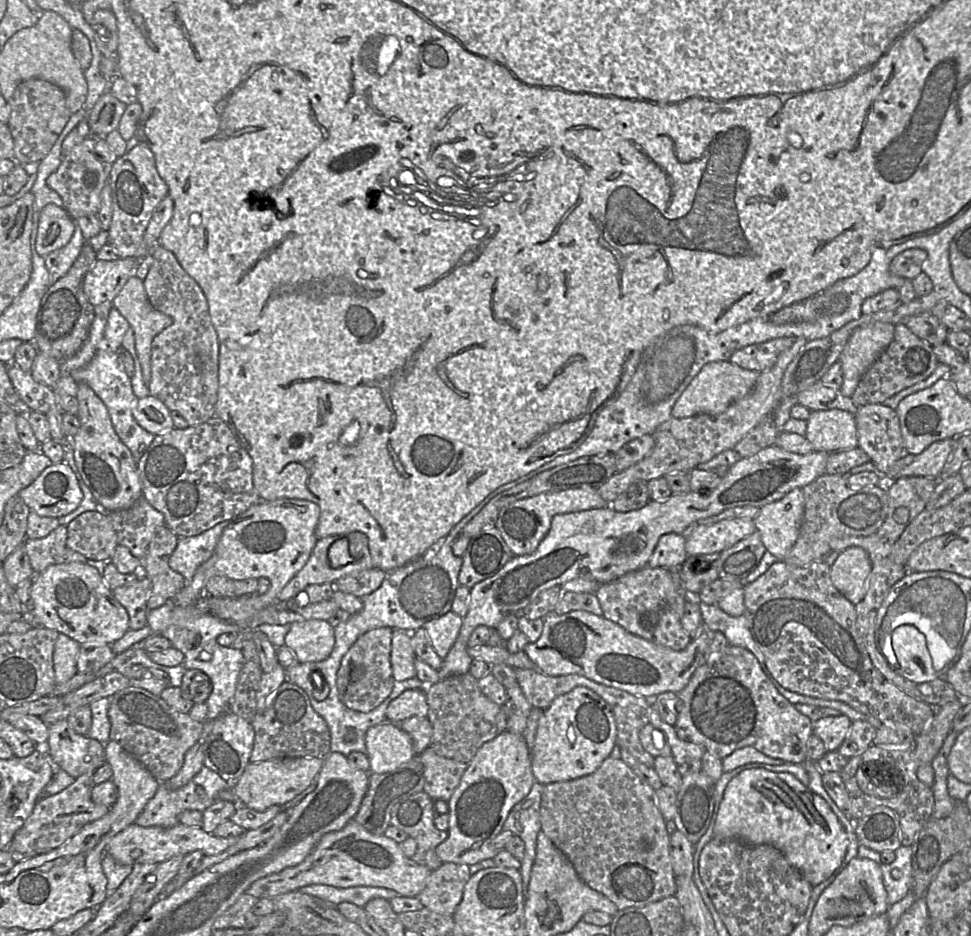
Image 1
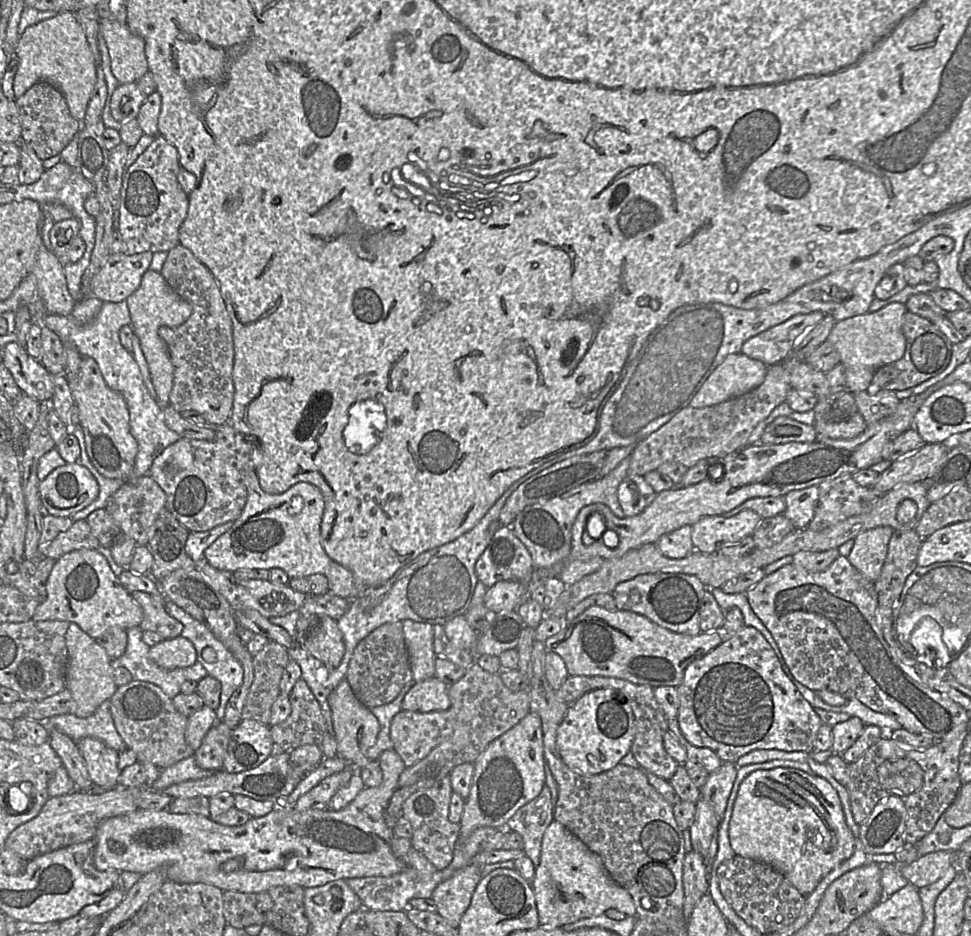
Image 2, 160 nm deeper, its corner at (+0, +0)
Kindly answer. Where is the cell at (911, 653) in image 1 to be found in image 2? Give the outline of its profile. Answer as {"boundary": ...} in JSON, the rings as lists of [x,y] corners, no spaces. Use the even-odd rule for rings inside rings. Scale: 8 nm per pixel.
{"boundary":[[[931,618],[922,619],[912,631],[909,637],[909,644],[914,649],[915,653],[910,653],[916,657],[926,652],[926,644],[931,644],[937,651],[933,655],[933,665],[936,667],[945,667],[940,650],[944,649],[942,640],[942,630],[938,623]]]}

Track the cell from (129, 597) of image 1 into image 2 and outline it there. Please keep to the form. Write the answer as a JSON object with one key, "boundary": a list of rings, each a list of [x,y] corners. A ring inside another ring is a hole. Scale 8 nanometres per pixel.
{"boundary":[[[135,591],[131,593],[131,596],[140,605],[143,612],[139,625],[142,631],[157,632],[165,639],[175,638],[181,634],[183,624],[167,613],[165,600],[161,595]]]}

